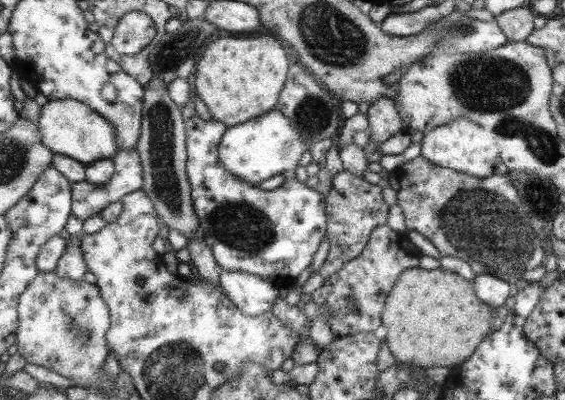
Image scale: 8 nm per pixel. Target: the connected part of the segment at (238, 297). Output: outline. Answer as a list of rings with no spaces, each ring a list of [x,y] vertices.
[[[222,271],[219,274],[218,285],[233,306],[248,317],[270,312],[279,296],[277,285],[249,272]]]

